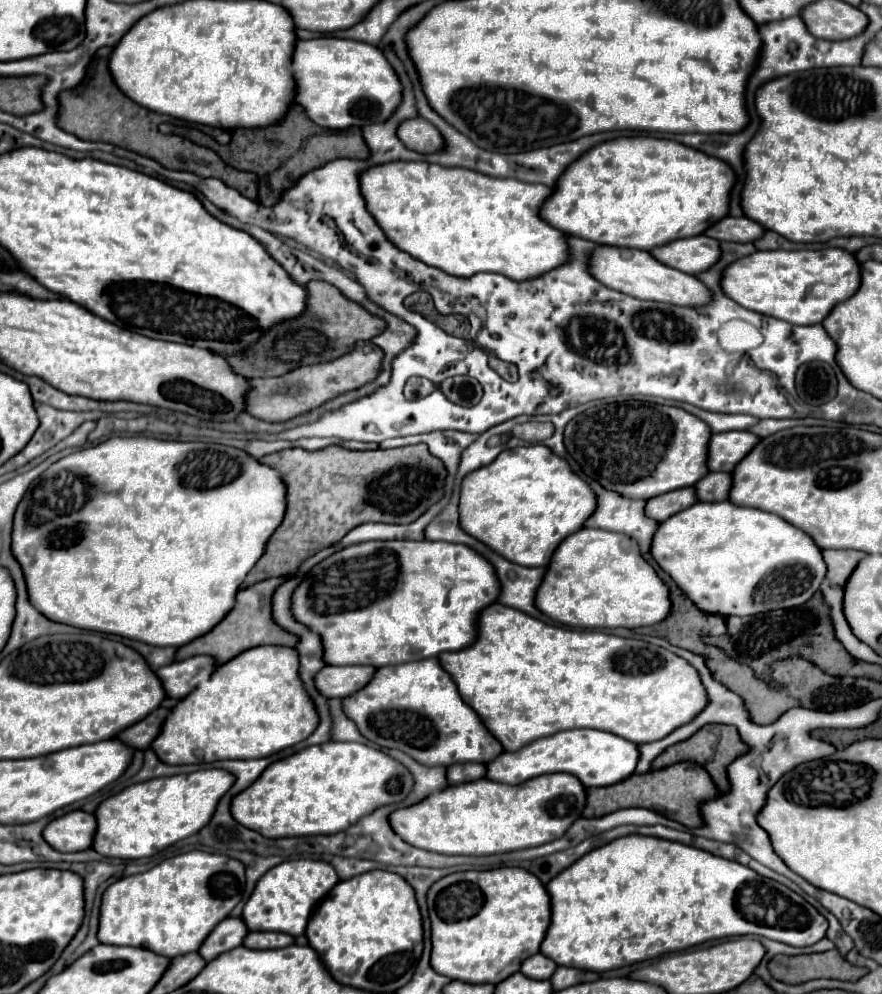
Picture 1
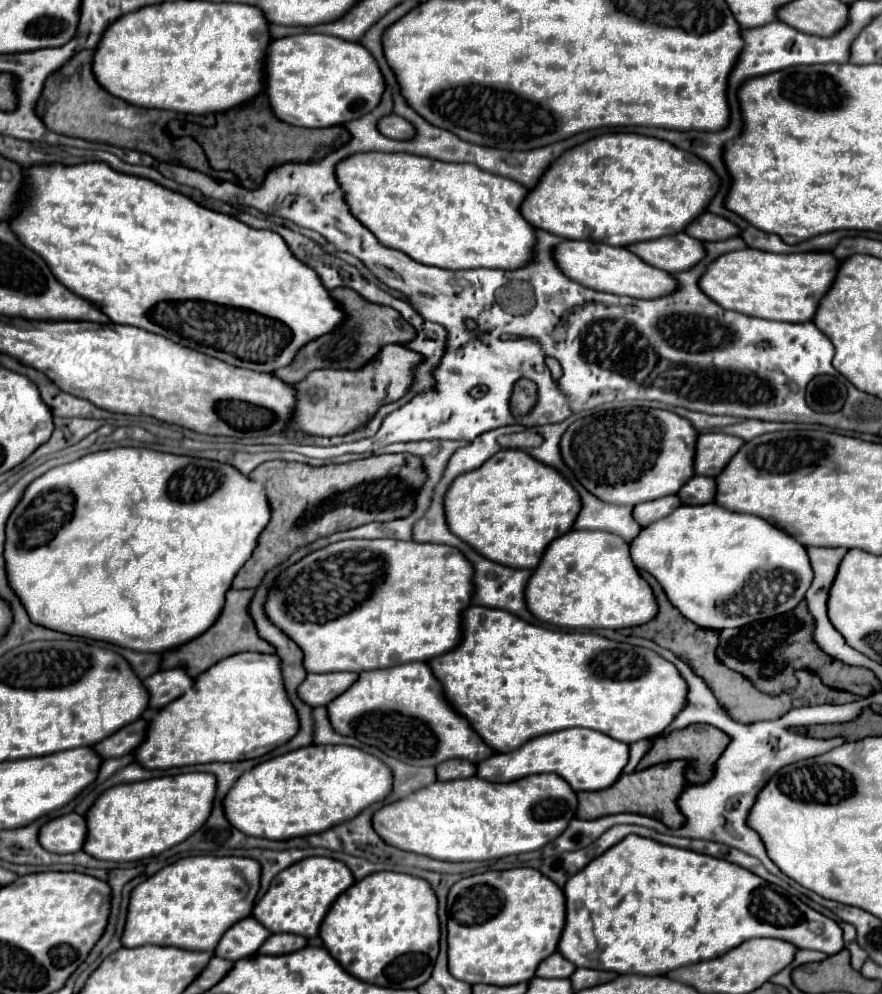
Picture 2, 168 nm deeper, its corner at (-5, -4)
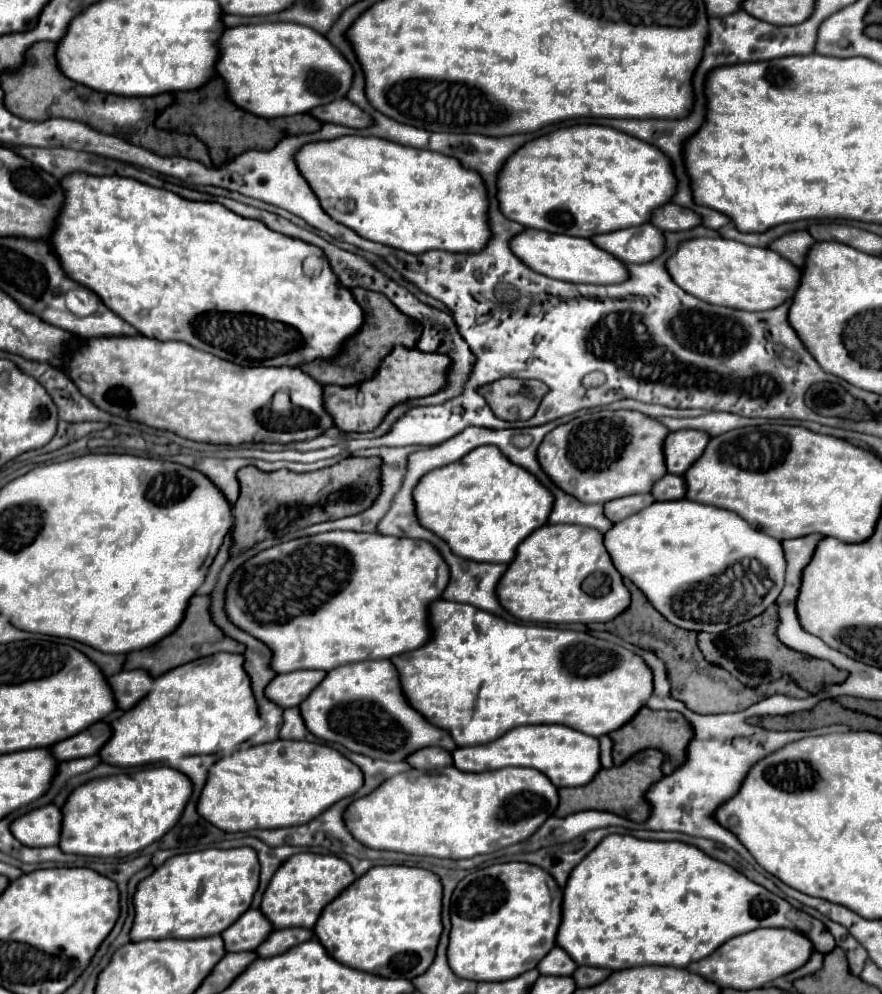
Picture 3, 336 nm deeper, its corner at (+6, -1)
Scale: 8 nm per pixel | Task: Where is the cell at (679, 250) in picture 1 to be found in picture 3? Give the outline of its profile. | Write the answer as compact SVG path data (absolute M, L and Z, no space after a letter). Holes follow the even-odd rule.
M651 223L611 235L595 235L591 241L623 263L649 263L665 251L665 235Z

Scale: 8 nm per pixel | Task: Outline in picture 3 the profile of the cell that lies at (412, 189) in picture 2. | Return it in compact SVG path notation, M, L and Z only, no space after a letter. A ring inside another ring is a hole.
M339 137L333 141L319 141L305 145L297 153L297 167L313 187L321 201L323 211L359 233L361 237L401 249L413 255L427 251L447 251L447 253L479 253L491 241L489 225L489 193L483 177L465 169L459 159L441 153L403 147L393 141L383 141L379 137Z

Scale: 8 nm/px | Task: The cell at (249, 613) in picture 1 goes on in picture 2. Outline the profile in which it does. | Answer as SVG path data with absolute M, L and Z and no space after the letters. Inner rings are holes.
M228 590L226 600L224 600L224 608L218 616L218 620L214 622L214 628L210 626L204 634L186 642L184 646L164 652L160 668L162 670L164 668L182 668L182 670L186 670L188 676L196 678L198 674L202 674L204 670L208 670L216 662L220 662L236 652L274 654L274 648L268 642L264 642L262 638L258 638L258 634L254 630L254 622L250 622L250 614L246 614L246 602L250 602L250 594L254 594L254 590Z

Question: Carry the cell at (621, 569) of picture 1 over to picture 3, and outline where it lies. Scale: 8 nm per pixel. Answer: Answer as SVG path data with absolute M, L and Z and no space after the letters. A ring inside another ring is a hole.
M543 525L535 529L517 549L517 557L499 581L497 595L501 605L517 619L531 623L595 623L611 621L631 605L631 593L623 577L611 563L603 545L603 533L581 525Z

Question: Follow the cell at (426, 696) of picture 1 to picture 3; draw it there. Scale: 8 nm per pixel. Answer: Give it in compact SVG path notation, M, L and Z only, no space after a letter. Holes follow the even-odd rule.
M389 659L349 663L329 671L299 709L313 735L341 743L349 751L363 753L373 759L405 761L421 747L443 747L447 751L457 749L449 731L429 725L429 721L411 707L401 689L399 671Z

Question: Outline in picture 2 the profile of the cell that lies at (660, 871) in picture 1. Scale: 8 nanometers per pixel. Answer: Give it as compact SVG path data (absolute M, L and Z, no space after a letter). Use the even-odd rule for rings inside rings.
M636 834L626 836L622 842L592 860L584 870L574 874L570 882L566 882L564 894L566 928L562 932L558 952L562 952L578 968L656 976L672 972L680 966L718 958L756 936L788 940L798 948L820 950L828 956L838 954L844 948L842 930L834 920L818 914L796 896L762 880L750 870Z

